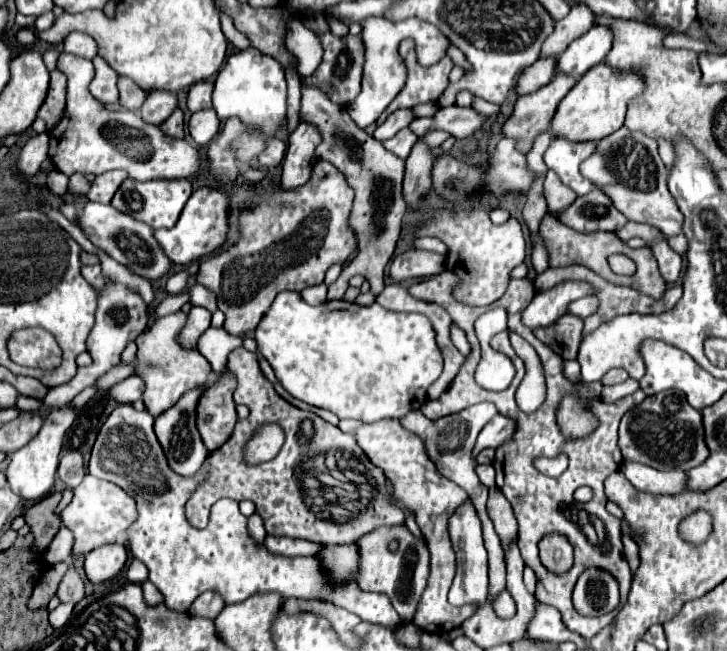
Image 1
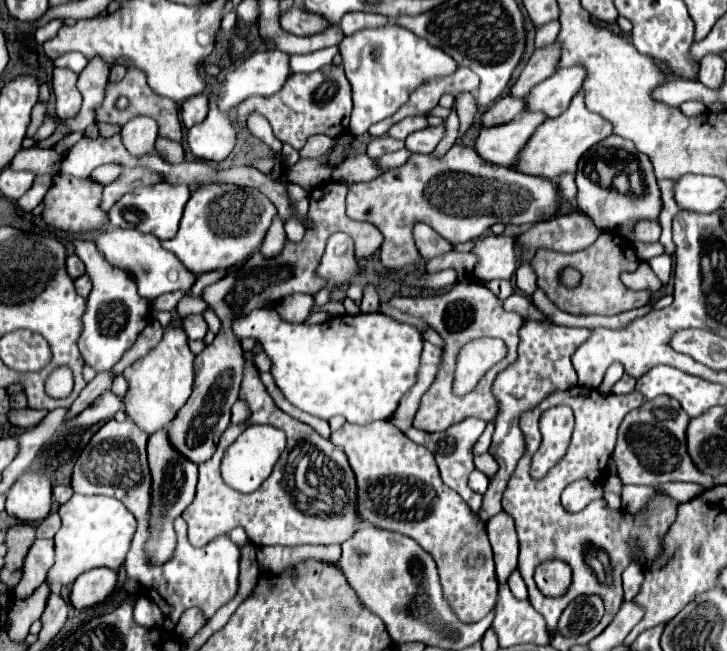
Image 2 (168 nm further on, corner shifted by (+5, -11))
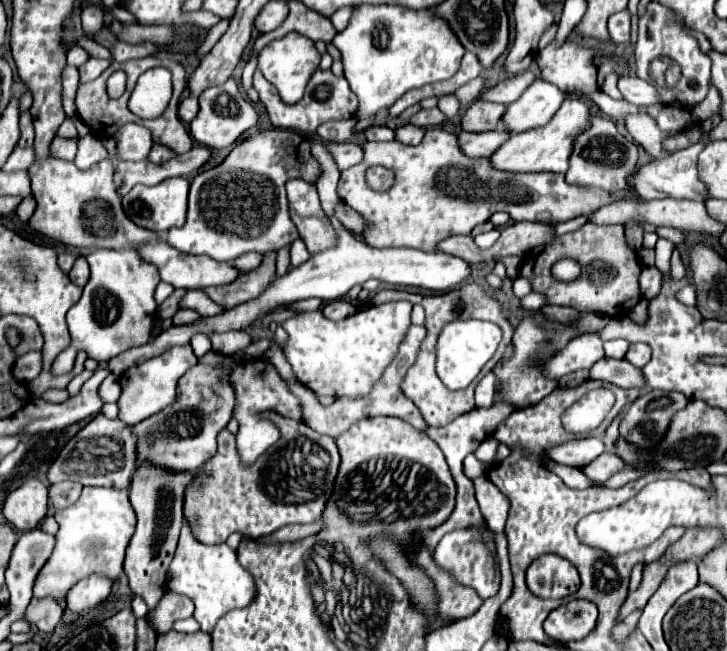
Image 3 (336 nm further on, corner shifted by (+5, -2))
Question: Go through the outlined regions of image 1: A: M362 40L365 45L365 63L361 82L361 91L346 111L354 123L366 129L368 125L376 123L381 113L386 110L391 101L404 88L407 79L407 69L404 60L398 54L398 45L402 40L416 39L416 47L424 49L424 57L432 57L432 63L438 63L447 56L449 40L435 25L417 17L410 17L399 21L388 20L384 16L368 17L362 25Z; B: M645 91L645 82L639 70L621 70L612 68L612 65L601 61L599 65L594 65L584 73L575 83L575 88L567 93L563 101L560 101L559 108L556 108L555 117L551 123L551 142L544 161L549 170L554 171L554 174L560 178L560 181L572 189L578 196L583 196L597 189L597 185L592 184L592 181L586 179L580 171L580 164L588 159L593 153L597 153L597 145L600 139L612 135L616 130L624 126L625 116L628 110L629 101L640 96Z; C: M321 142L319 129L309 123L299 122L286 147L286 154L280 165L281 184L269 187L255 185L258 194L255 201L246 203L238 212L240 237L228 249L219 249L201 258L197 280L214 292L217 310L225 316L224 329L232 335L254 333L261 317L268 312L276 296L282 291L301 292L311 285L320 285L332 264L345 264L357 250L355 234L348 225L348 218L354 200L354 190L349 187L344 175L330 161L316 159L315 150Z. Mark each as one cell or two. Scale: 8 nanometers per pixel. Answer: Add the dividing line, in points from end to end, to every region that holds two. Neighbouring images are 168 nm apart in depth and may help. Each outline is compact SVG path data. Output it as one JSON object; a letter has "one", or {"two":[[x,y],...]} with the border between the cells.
{"A":"one","B":{"two":[[552,137],[563,136],[569,140],[577,141],[592,139],[598,142]]},"C":{"two":[[316,159],[304,184],[295,188],[285,188],[281,183]]}}

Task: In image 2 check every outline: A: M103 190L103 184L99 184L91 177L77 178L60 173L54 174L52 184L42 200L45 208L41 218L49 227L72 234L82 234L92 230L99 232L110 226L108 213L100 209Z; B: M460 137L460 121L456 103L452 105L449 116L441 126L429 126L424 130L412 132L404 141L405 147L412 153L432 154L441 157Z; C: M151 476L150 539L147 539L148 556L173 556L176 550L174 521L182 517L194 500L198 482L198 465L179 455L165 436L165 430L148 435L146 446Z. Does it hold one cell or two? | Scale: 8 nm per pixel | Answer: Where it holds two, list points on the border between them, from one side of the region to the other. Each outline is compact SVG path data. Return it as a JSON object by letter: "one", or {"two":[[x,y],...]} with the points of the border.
{"A":"one","B":{"two":[[443,123],[444,132],[432,153]]},"C":"one"}

